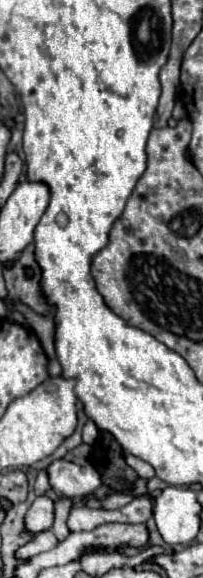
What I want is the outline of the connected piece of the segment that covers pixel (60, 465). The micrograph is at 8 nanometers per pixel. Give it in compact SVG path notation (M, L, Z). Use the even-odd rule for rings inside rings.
M65 459L51 461L47 473L53 491L63 497L85 497L101 485L101 475L95 467L81 467Z

